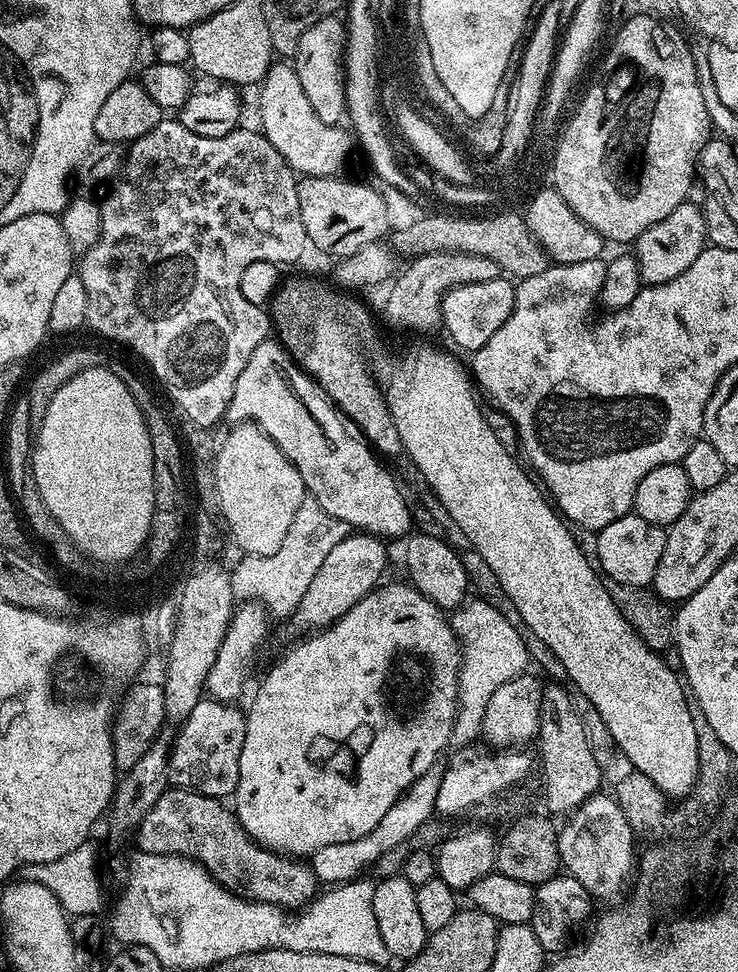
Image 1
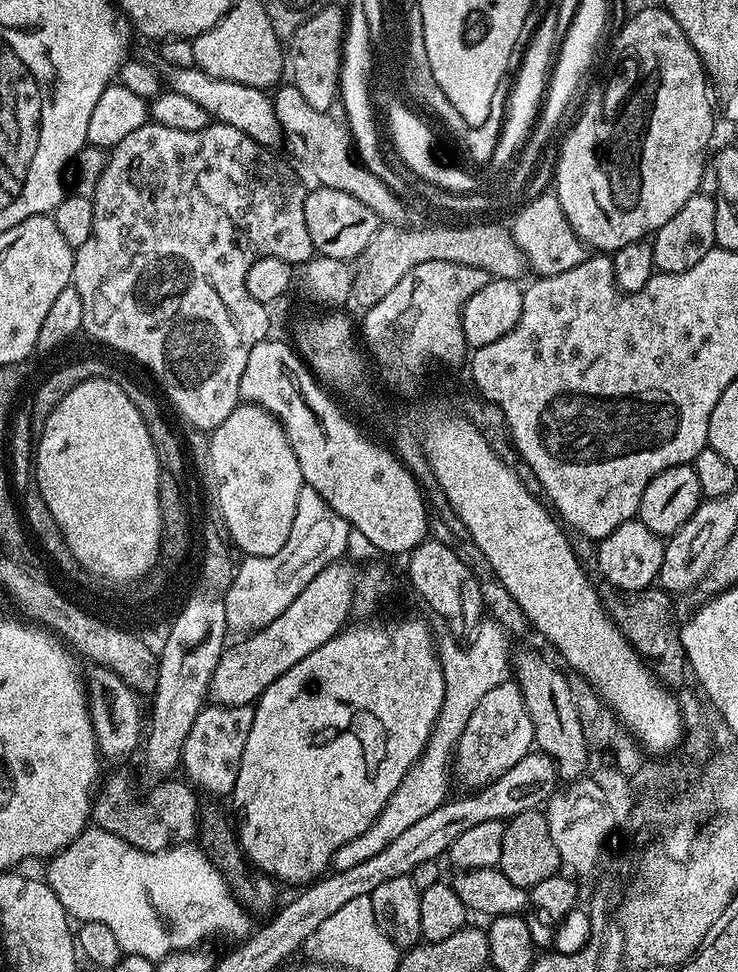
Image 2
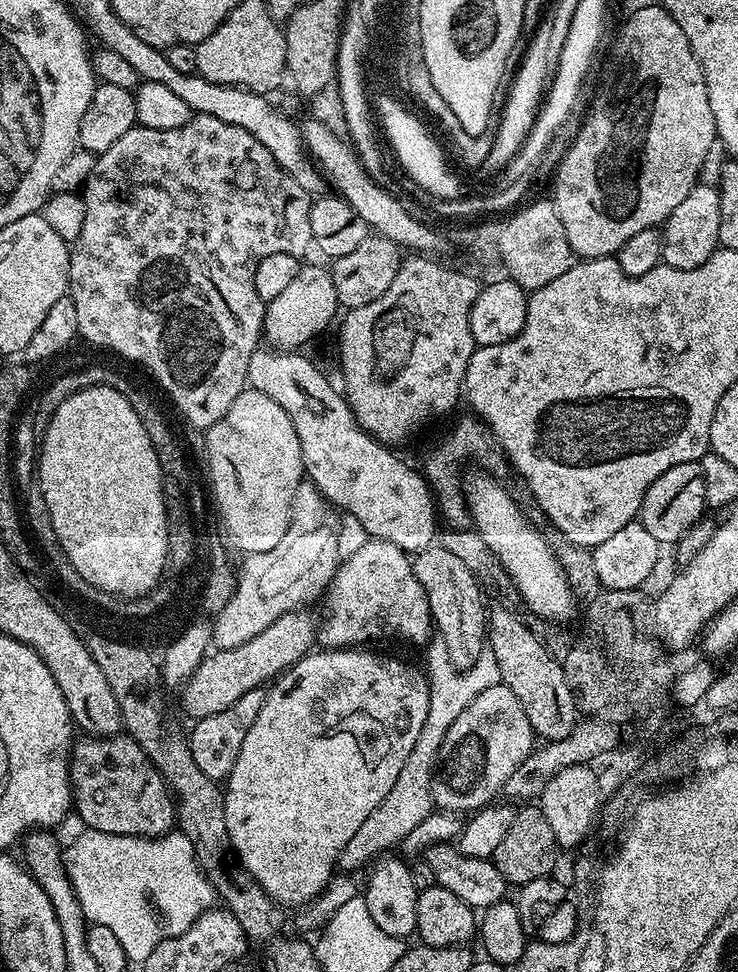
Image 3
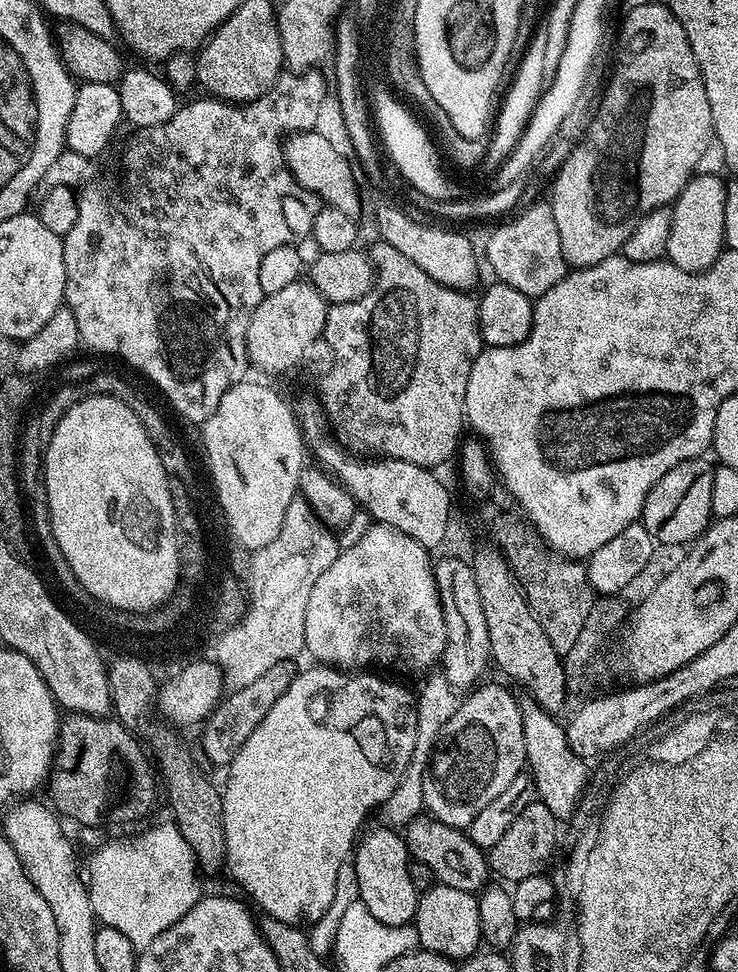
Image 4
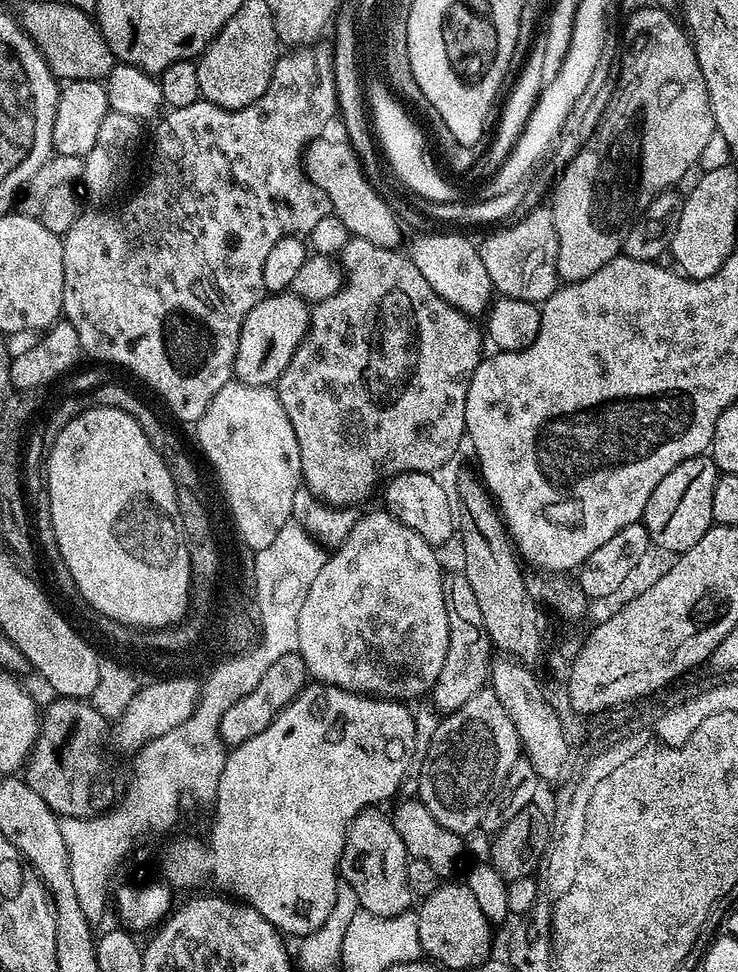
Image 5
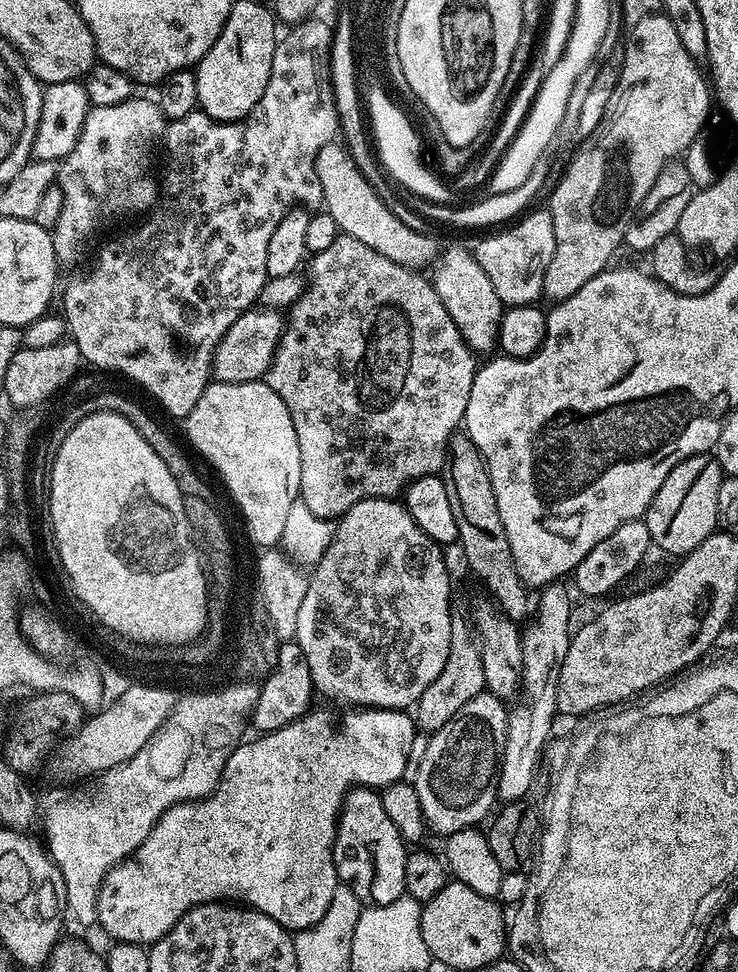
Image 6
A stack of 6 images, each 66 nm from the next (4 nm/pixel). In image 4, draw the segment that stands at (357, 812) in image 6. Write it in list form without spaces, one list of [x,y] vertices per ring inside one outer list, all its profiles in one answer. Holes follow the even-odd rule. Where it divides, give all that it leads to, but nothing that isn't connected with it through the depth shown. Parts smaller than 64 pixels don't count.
[[[365,831],[355,845],[354,863],[359,900],[366,906],[366,910],[370,910],[370,914],[374,914],[374,918],[378,918],[378,922],[386,922],[386,926],[412,924],[416,919],[418,890],[414,882],[410,882],[408,847],[399,831],[383,831]]]

